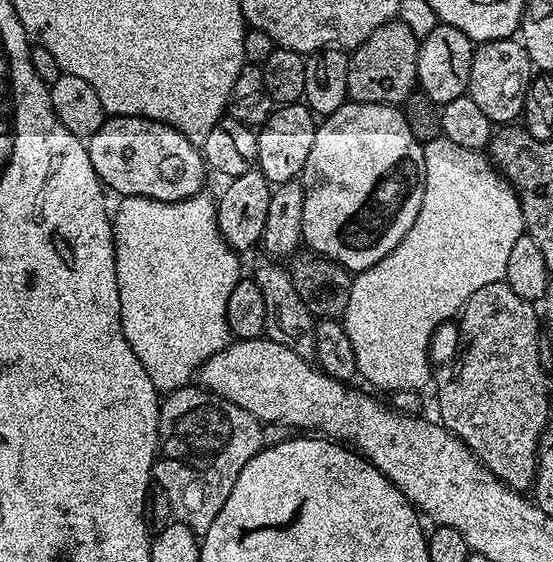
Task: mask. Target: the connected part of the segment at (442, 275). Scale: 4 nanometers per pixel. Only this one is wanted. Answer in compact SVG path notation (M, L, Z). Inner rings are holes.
M440 136L424 145L423 159L425 184L421 212L417 212L413 228L405 232L401 244L397 244L389 256L377 260L377 264L358 271L352 277L349 304L341 319L349 336L349 344L353 346L353 356L357 358L355 369L358 377L387 392L419 392L426 382L428 385L432 381L431 337L435 329L451 317L452 321L462 311L469 296L477 292L477 288L504 281L509 251L525 232L519 197L510 182L501 177L486 153L461 148L461 144L453 144L453 140Z

